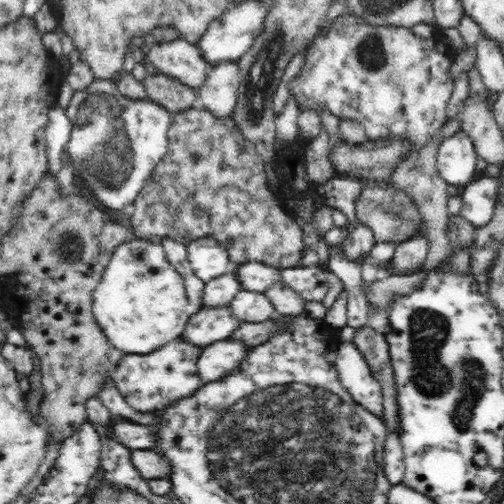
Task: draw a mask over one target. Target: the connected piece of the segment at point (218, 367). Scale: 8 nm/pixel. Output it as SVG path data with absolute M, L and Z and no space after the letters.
M226 338L203 348L197 360L199 377L204 384L221 381L242 364L243 358L253 348L243 340Z

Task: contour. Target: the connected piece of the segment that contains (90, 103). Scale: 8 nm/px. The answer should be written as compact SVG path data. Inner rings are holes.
M95 79L89 88L82 92L75 91L65 114L73 123L68 143L63 149L67 162L71 159L74 168L73 177L76 189L87 198L91 198L104 210L122 210L126 204L134 202L141 195L146 180L154 167L168 152L169 129L172 125L171 114L161 104L151 99L130 98L122 95L115 82L110 79Z

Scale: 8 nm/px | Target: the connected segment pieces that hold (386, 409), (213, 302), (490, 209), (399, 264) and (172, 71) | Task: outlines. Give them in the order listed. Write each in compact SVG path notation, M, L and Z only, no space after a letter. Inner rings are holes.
M364 326L354 336L356 348L365 356L365 361L371 368L373 377L380 382L383 394L383 413L387 433L398 434L399 404L396 394L395 378L389 344L385 336L378 334L372 328Z
M236 264L230 271L225 272L224 275L205 283L201 298L202 307L229 306L236 294L243 289L241 280L237 275L238 267L239 265Z
M479 175L471 183L461 188L462 203L459 214L474 228L484 227L492 220L498 197L497 180Z
M425 230L419 237L414 237L395 246L395 252L382 269L381 276L404 275L420 270L426 260L428 252L428 241L426 241Z
M178 38L162 44L151 43L147 60L162 75L178 80L197 92L204 86L207 61L197 46L186 39Z

